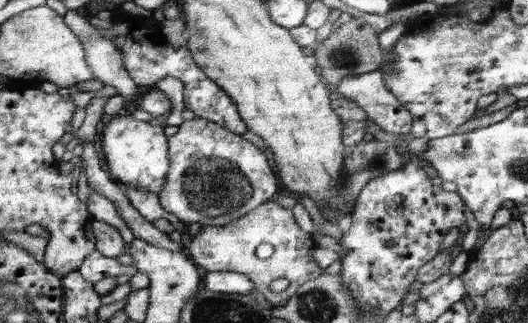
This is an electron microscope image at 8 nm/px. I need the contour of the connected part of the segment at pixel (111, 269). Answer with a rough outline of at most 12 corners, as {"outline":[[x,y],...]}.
{"outline":[[97,249],[83,261],[78,273],[90,283],[104,277],[136,274]]}

